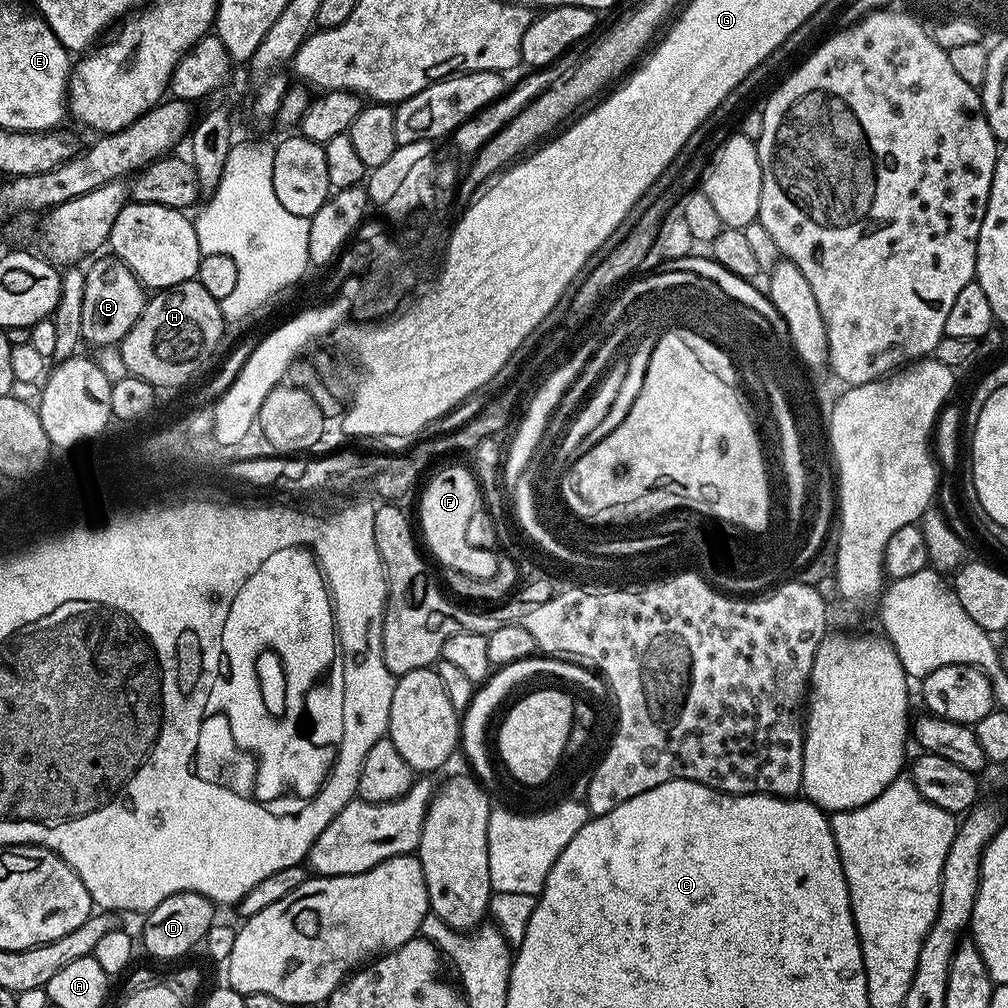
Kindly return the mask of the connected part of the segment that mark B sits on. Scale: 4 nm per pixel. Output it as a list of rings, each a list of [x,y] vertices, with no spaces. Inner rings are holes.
[[[114,254],[101,255],[101,260],[93,259],[92,265],[87,265],[86,295],[82,298],[82,334],[87,343],[97,344],[104,348],[107,344],[119,345],[124,335],[138,322],[144,313],[146,289],[140,279]]]

